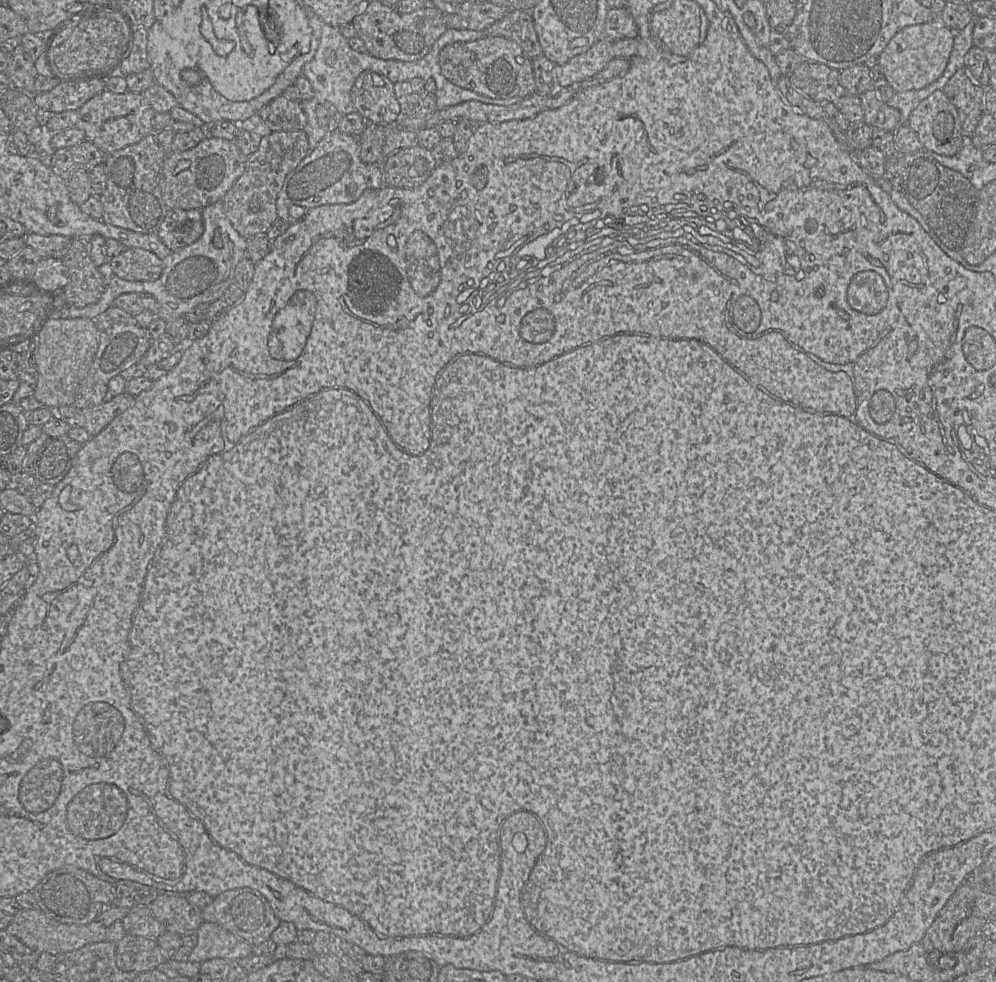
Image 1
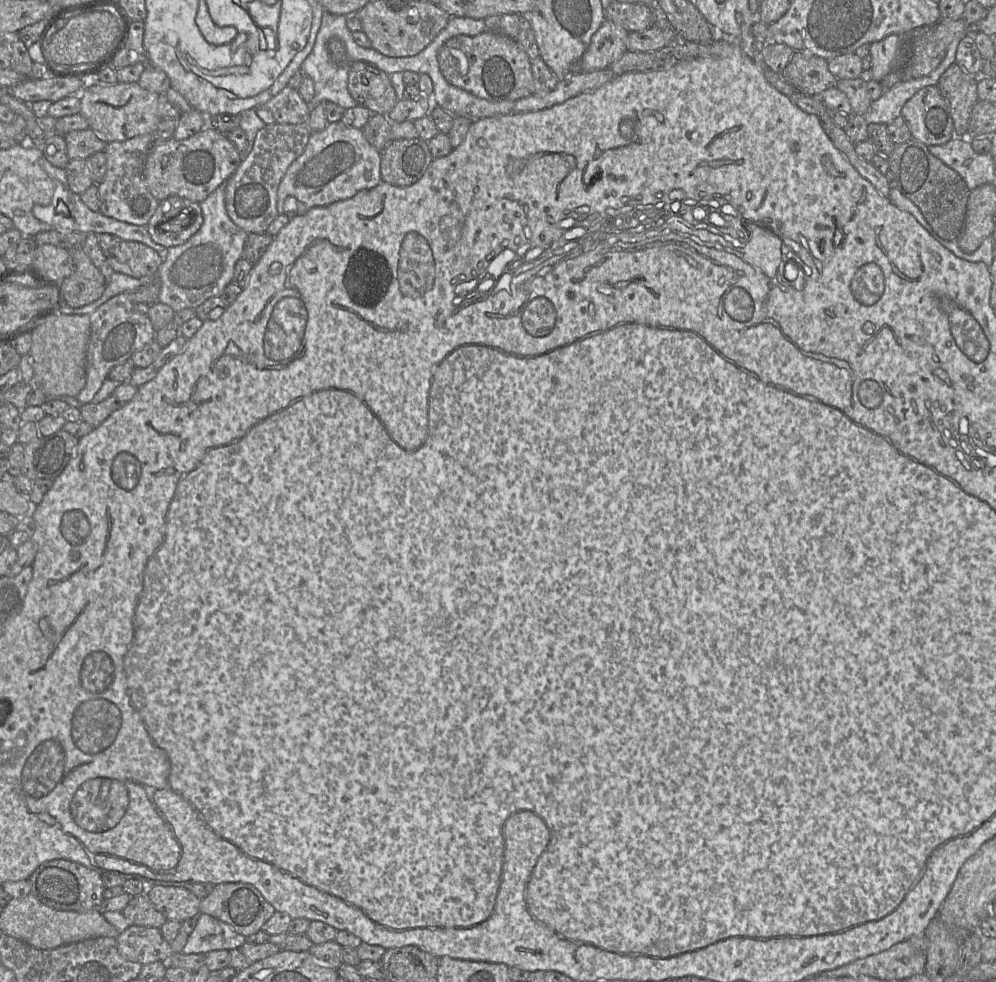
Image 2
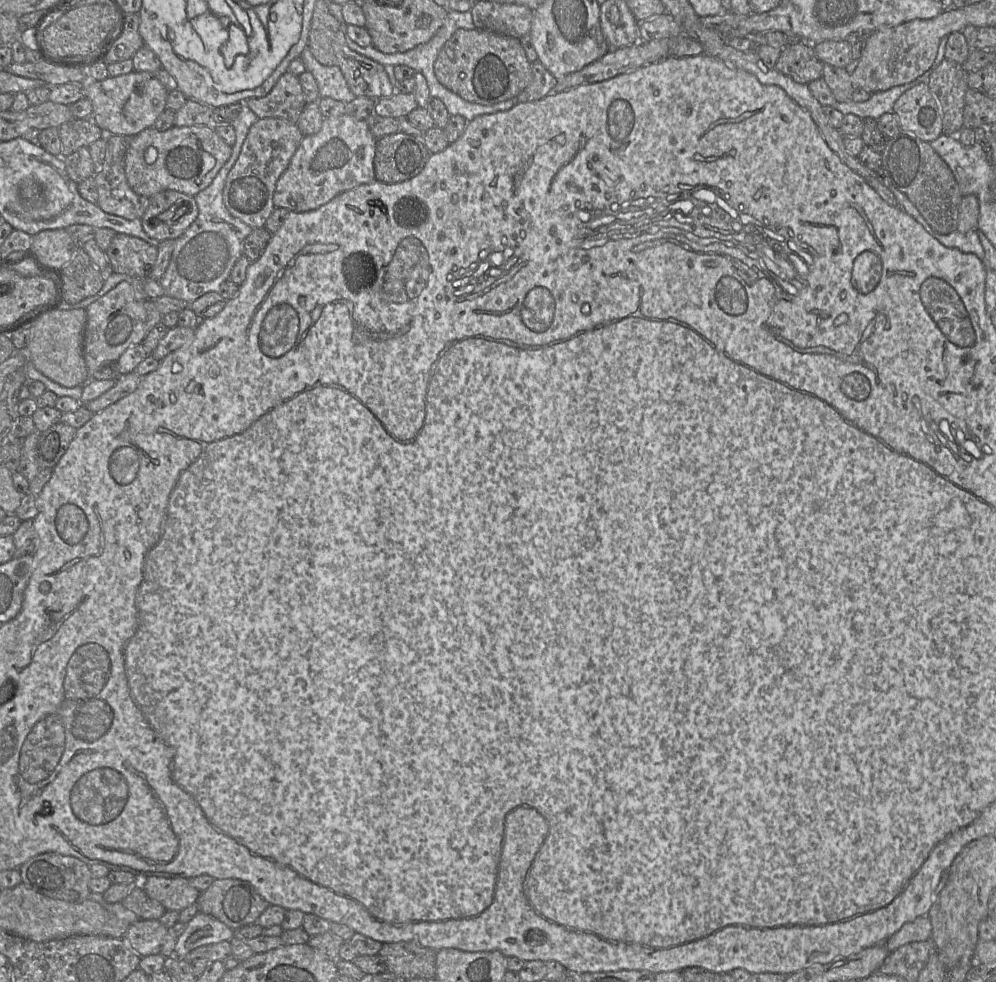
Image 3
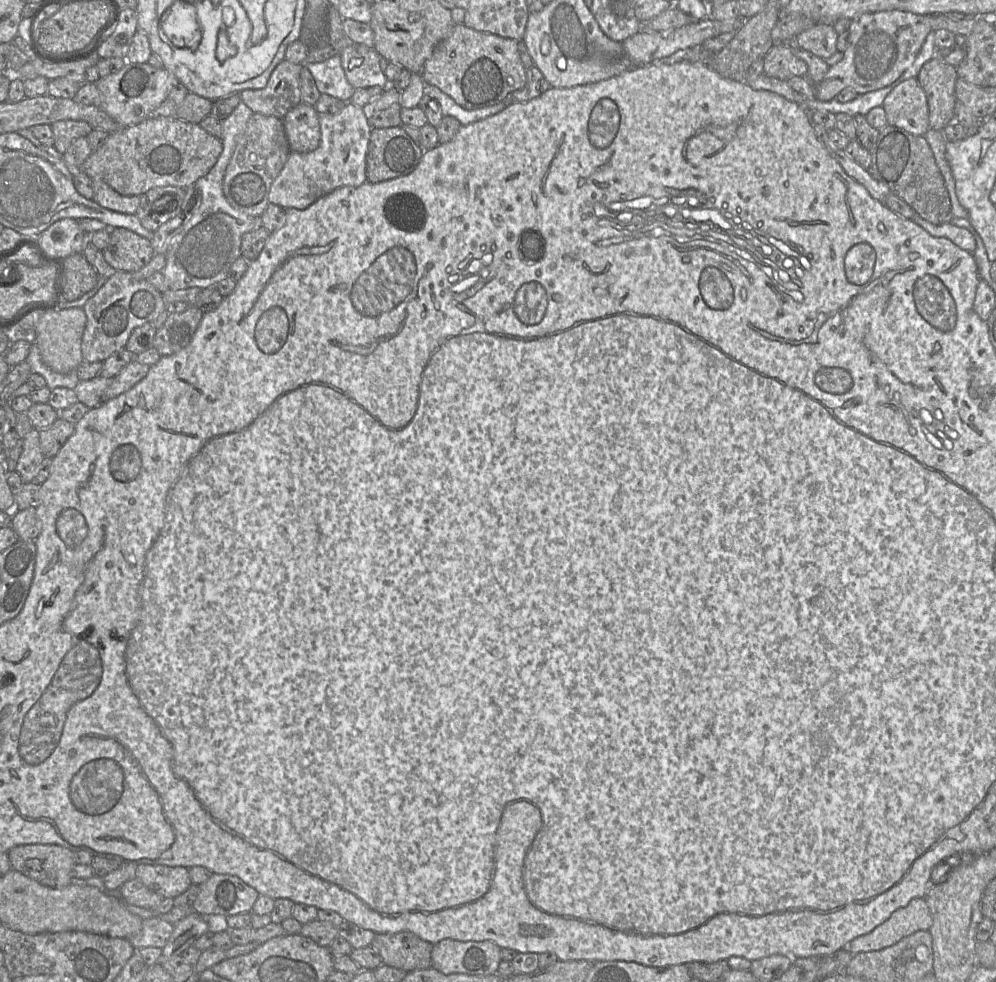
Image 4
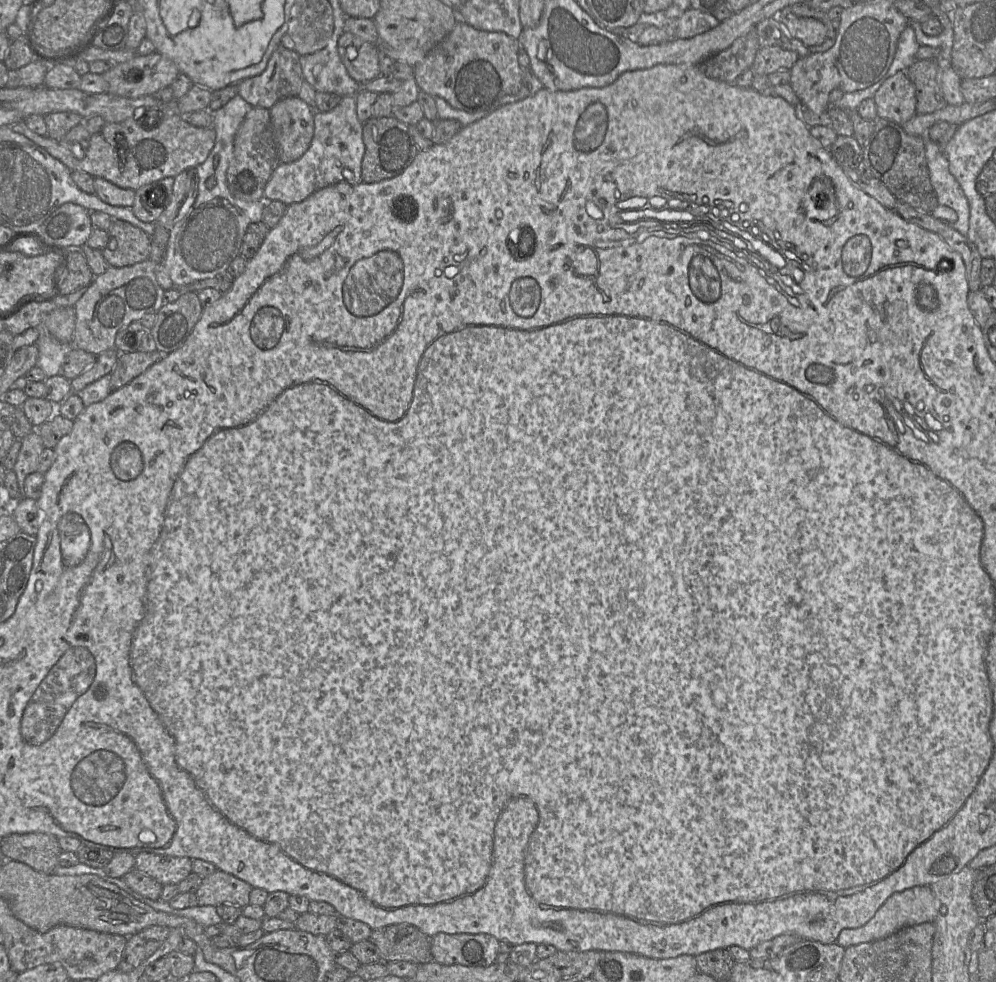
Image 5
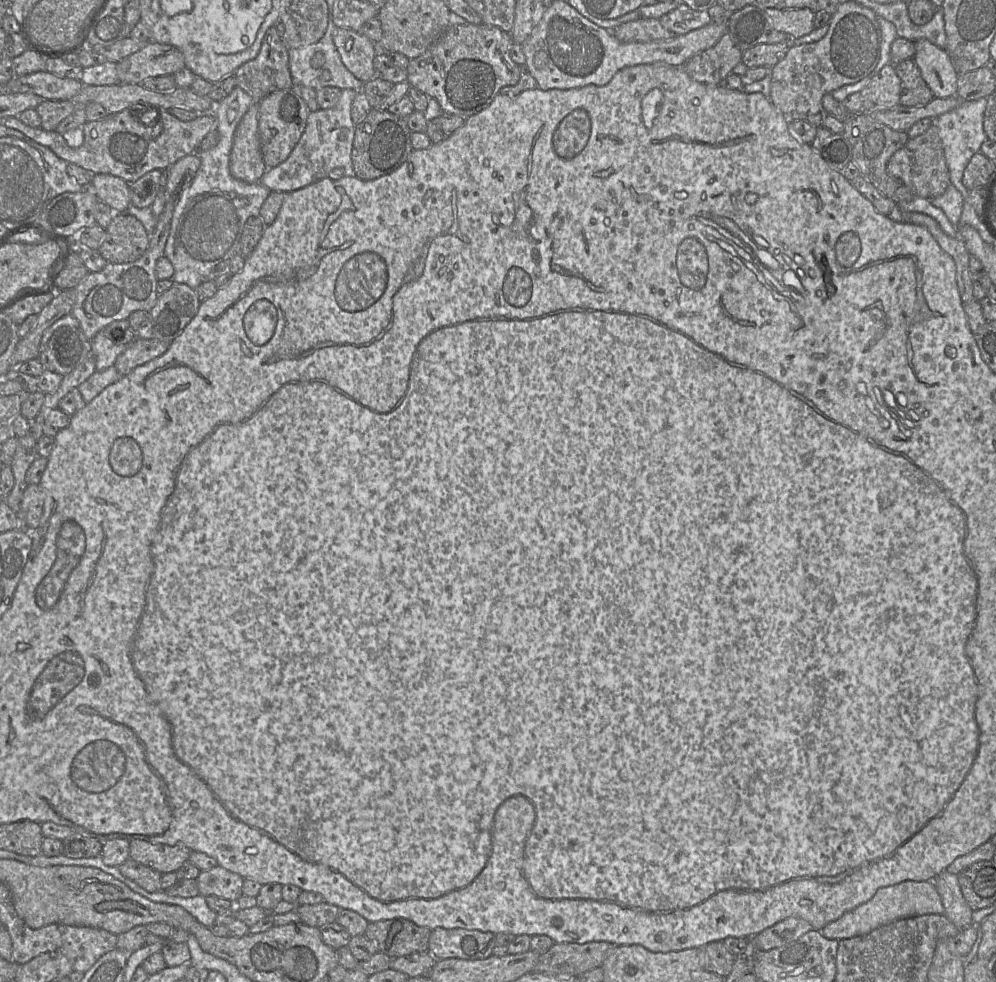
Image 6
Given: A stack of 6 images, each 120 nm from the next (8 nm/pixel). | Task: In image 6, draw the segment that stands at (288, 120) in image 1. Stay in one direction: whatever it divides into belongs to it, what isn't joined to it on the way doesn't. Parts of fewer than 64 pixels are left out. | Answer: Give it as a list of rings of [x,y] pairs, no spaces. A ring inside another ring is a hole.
[[[271,26],[257,56],[241,65],[234,73],[236,85],[256,103],[270,93],[294,86],[289,69],[289,51]]]

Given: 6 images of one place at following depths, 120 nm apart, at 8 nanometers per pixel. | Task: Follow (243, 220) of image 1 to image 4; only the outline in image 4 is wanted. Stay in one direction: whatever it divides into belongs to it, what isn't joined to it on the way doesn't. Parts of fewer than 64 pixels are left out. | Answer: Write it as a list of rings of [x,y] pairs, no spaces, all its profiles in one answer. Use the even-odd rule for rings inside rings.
[[[253,113],[238,137],[224,175],[223,193],[229,204],[240,212],[260,217],[270,203],[268,195],[271,184],[290,152],[283,121],[275,116]]]

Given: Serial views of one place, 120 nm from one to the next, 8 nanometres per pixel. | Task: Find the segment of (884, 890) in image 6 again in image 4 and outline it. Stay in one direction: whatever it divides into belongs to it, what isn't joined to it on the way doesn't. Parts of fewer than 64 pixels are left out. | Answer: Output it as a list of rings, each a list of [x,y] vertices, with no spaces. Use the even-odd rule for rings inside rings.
[[[914,898],[905,907],[894,911],[885,922],[870,933],[850,941],[846,950],[852,955],[881,950],[917,931],[929,931],[931,926],[932,914],[926,899]]]

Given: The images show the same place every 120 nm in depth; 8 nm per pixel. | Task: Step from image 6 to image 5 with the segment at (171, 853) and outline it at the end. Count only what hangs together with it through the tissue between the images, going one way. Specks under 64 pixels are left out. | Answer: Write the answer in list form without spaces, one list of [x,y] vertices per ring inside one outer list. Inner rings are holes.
[[[141,852],[134,856],[135,868],[162,885],[178,885],[192,872],[192,859]]]

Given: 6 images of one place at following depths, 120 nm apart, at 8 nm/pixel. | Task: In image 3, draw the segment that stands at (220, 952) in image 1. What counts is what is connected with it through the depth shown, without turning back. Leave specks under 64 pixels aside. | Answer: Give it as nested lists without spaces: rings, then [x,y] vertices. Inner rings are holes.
[[[198,912],[188,922],[182,935],[177,939],[175,956],[184,958],[189,952],[200,946],[228,941],[235,936],[235,931],[216,918]]]

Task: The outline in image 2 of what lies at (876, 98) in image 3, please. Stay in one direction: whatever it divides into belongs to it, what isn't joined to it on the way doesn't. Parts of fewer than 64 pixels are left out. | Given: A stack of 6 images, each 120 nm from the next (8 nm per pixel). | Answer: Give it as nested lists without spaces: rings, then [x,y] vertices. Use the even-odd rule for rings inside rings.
[[[961,32],[954,37],[942,61],[928,75],[902,81],[885,89],[885,92],[879,99],[872,101],[868,112],[861,116],[864,117],[868,124],[881,123],[888,125],[894,121],[901,115],[903,106],[911,97],[926,86],[937,85],[941,75],[951,64],[956,62],[957,47],[964,36],[966,36],[966,32]]]

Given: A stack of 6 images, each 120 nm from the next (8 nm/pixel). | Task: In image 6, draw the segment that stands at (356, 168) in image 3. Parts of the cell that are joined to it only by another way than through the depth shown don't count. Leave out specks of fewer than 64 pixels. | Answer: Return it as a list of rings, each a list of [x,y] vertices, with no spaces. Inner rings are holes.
[[[341,89],[334,107],[310,111],[305,130],[289,157],[279,165],[268,168],[260,182],[270,191],[289,193],[324,178],[354,176],[351,153],[355,125],[351,118],[351,107],[356,93],[352,89]]]

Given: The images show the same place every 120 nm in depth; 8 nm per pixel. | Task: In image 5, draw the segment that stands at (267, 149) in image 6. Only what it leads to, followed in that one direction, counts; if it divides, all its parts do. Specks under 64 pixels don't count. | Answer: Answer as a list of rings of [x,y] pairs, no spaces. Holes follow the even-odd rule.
[[[298,96],[281,99],[269,109],[280,163],[299,159],[309,148],[314,135],[314,111]]]

